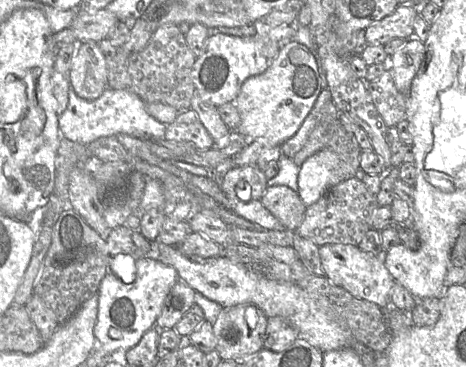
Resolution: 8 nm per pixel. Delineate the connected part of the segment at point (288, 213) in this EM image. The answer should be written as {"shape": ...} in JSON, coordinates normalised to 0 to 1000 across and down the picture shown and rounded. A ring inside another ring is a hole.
{"shape":[[[609,504],[577,507],[556,545],[609,613],[633,629],[648,605],[659,561],[639,523]]]}

